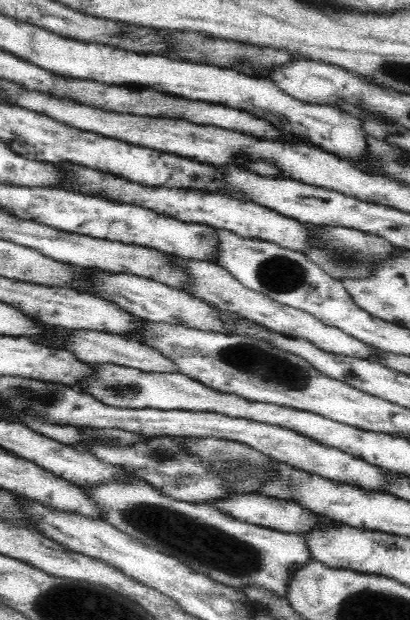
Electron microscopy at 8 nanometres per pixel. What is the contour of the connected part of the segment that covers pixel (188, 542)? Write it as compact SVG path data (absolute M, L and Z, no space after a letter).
M113 481L101 486L83 485L80 487L104 512L104 520L121 532L126 532L129 536L155 547L159 552L178 558L195 572L203 573L214 581L235 590L257 588L271 593L276 598L288 600L288 584L292 576L312 559L306 537L303 535L282 533L270 528L239 522L203 503L183 502L167 495L161 495L157 489L151 488L147 483Z

